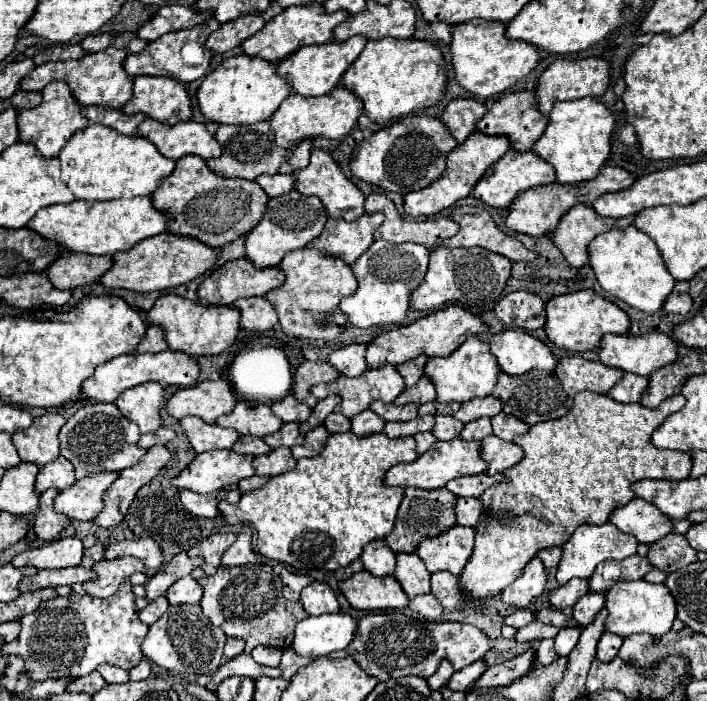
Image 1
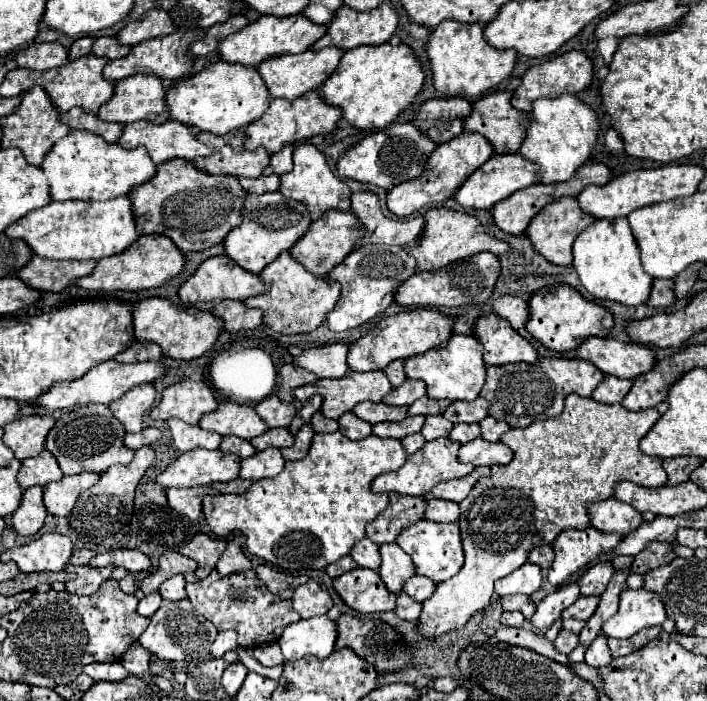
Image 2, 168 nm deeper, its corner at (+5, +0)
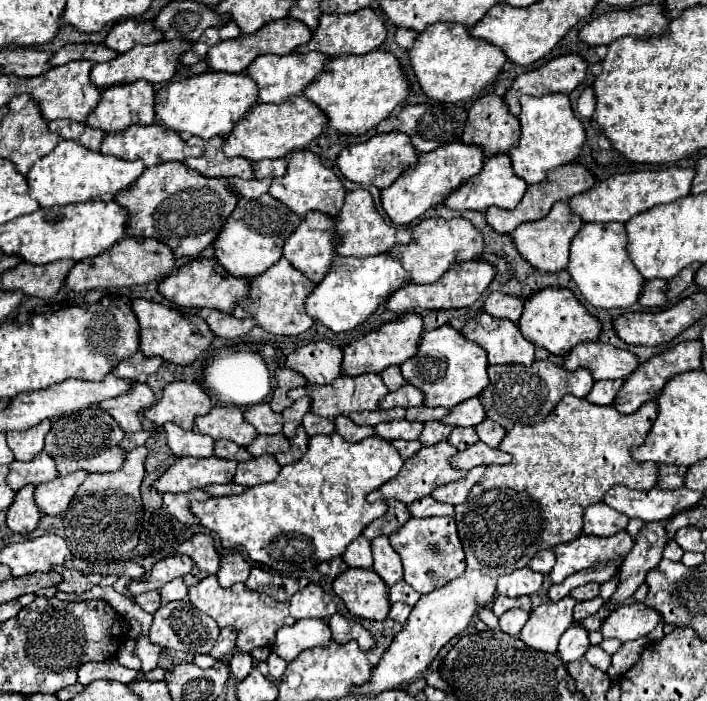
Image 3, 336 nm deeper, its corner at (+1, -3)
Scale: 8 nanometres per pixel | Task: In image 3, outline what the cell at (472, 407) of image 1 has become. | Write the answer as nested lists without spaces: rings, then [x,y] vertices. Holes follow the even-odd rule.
[[[470,398],[470,400],[460,402],[460,406],[454,406],[450,414],[442,418],[442,422],[450,426],[478,426],[484,418],[486,418],[486,412],[480,400]]]

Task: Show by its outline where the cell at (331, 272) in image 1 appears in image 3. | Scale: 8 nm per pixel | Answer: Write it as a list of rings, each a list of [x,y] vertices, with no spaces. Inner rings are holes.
[[[282,256],[268,272],[250,280],[250,296],[246,300],[242,300],[234,308],[232,314],[236,318],[254,318],[266,332],[298,336],[316,324],[316,320],[308,318],[308,314],[304,310],[304,302],[306,302],[308,294],[312,294],[314,288],[316,288],[316,284],[310,278],[306,278],[300,270],[296,270]]]

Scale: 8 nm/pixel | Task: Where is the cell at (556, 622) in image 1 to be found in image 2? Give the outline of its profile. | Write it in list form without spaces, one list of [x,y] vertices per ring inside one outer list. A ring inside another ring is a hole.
[[[512,595],[512,597],[500,597],[500,605],[504,611],[520,611],[526,619],[532,617],[532,611],[536,605],[528,595]]]

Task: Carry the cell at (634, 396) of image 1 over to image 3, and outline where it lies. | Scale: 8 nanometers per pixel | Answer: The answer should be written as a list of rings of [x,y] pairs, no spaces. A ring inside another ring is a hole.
[[[598,380],[594,384],[594,388],[590,390],[590,394],[586,396],[586,400],[592,402],[592,404],[612,404],[622,386],[624,386],[624,380],[620,380],[620,382],[616,382],[616,380]]]

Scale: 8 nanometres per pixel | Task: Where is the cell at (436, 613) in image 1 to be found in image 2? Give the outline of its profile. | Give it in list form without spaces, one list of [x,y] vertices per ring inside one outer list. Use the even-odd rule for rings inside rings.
[[[400,593],[396,597],[396,615],[406,621],[416,621],[420,617],[420,603],[408,599],[408,595]]]

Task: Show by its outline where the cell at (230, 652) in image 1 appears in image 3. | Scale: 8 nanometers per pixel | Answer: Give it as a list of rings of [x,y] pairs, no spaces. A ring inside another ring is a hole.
[[[222,628],[220,636],[218,636],[216,644],[214,644],[214,648],[210,650],[210,656],[216,658],[216,660],[220,660],[226,654],[232,654],[234,650],[236,650],[236,634],[234,634],[234,630],[232,628]]]

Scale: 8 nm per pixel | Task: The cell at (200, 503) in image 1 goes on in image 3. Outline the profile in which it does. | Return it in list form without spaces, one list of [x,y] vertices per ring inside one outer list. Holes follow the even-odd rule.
[[[164,494],[164,504],[162,508],[172,514],[174,518],[178,518],[182,524],[196,524],[198,518],[188,510],[190,506],[190,498],[188,494]]]

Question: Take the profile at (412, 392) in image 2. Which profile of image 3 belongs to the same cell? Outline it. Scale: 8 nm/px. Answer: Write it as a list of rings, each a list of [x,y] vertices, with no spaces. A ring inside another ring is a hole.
[[[404,384],[400,390],[390,392],[384,402],[380,402],[380,408],[394,408],[394,406],[402,406],[402,408],[410,408],[410,406],[420,406],[424,404],[424,394],[420,394],[420,388],[412,386],[412,384]]]

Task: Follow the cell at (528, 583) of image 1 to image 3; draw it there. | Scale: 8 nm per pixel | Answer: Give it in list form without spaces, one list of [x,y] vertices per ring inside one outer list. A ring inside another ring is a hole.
[[[520,568],[520,570],[514,570],[512,574],[498,578],[498,594],[504,594],[510,598],[518,598],[524,594],[530,596],[540,590],[542,580],[544,576],[540,572],[534,572],[530,568]]]

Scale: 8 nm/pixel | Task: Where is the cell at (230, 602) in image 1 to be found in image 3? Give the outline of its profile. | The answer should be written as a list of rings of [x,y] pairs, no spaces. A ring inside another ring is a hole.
[[[208,576],[204,580],[200,580],[200,584],[190,588],[190,602],[204,614],[212,616],[216,620],[216,624],[220,628],[234,628],[238,632],[238,640],[236,640],[236,648],[242,652],[252,652],[254,648],[260,646],[274,646],[274,638],[276,632],[282,626],[294,624],[296,620],[290,616],[288,612],[288,602],[276,602],[272,598],[268,598],[266,594],[260,594],[256,590],[248,590],[246,584],[234,584],[230,588],[222,588],[218,584],[216,576]]]

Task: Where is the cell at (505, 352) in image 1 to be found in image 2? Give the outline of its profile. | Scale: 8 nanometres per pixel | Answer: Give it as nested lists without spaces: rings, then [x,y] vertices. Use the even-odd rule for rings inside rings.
[[[494,313],[482,315],[474,329],[476,339],[484,345],[486,365],[506,365],[506,363],[536,363],[538,353],[518,331],[510,327],[506,319]]]

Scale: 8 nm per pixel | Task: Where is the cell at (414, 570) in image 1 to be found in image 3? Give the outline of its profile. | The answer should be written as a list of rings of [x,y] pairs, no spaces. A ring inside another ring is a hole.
[[[378,536],[372,540],[372,554],[374,554],[374,570],[386,582],[386,586],[394,586],[402,580],[402,562],[400,554],[392,548],[388,536]]]

